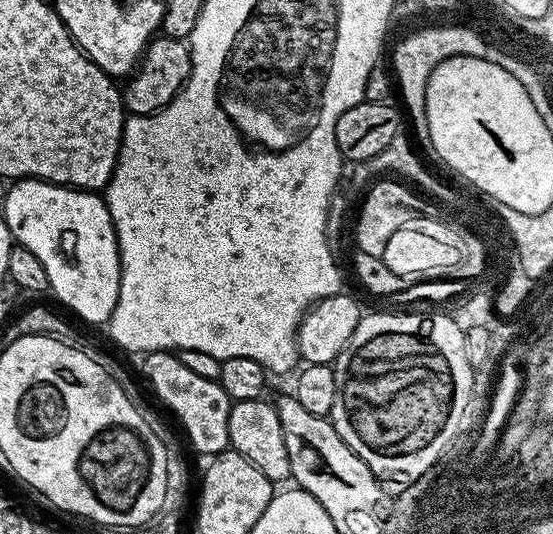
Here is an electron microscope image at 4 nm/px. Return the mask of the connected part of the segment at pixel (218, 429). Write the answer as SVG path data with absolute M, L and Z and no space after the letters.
M169 351L146 353L140 358L141 373L149 380L157 397L181 420L189 441L201 453L216 455L229 449L227 435L227 415L231 404L223 391L220 380L204 378L184 365L180 356Z

